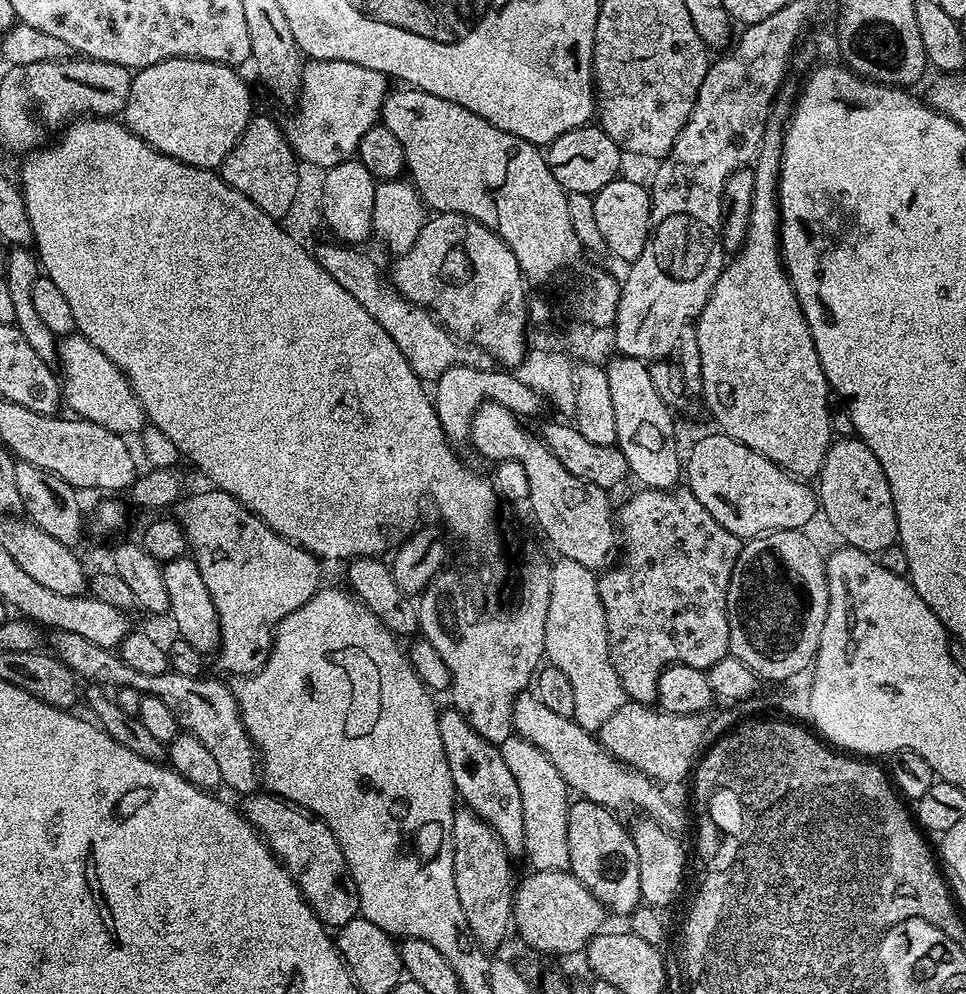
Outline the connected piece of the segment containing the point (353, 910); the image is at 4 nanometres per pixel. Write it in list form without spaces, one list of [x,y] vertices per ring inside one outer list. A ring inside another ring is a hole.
[[[264,790],[245,795],[243,800],[244,819],[268,845],[268,849],[273,852],[281,866],[292,875],[310,910],[314,910],[325,928],[338,930],[346,926],[346,922],[360,915],[358,890],[346,866],[346,858],[326,822]]]

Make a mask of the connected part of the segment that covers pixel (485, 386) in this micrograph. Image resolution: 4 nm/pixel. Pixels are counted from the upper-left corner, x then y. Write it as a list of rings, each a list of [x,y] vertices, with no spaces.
[[[454,366],[434,381],[434,388],[436,393],[433,391],[430,399],[436,406],[438,422],[442,424],[442,430],[448,439],[453,442],[468,440],[468,423],[472,420],[474,405],[481,404],[483,400],[498,402],[521,418],[534,415],[542,405],[540,393],[526,386],[526,382],[518,382],[516,375],[508,370],[471,372],[466,366]]]

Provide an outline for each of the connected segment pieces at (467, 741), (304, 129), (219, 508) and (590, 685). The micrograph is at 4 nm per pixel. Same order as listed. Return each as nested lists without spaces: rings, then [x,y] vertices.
[[[445,707],[438,715],[438,734],[442,734],[442,750],[446,750],[446,762],[450,766],[450,778],[456,787],[456,795],[482,822],[486,822],[498,834],[502,846],[509,857],[524,856],[526,825],[522,819],[522,797],[518,791],[518,782],[506,766],[499,747],[491,744],[458,710]]]
[[[341,60],[305,63],[300,74],[300,94],[294,105],[296,113],[286,124],[288,144],[305,165],[313,164],[319,170],[353,159],[362,134],[380,120],[380,111],[389,91],[389,77],[378,70]]]
[[[219,490],[208,491],[212,492],[185,495],[175,505],[174,519],[182,526],[184,537],[188,539],[190,558],[202,573],[202,582],[206,582],[210,598],[214,598],[214,610],[218,610],[220,664],[232,678],[252,676],[267,662],[268,654],[272,651],[272,638],[280,620],[286,618],[286,614],[294,614],[298,606],[302,606],[320,591],[322,564],[312,553],[270,530],[270,526],[266,526],[262,518],[255,516],[245,504],[236,501],[235,496]]]
[[[565,556],[553,561],[544,639],[544,653],[549,665],[561,670],[573,687],[572,718],[590,733],[598,732],[603,722],[628,700],[609,658],[609,632],[597,582],[597,573],[582,562]]]

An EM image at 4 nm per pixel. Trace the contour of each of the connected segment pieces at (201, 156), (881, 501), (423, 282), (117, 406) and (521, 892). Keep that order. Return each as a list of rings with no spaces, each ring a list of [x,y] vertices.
[[[170,58],[139,69],[132,77],[123,123],[142,142],[183,164],[219,169],[226,154],[254,115],[252,92],[230,64],[194,58]]]
[[[849,434],[845,440],[833,439],[818,477],[818,504],[822,516],[832,523],[843,543],[869,554],[879,554],[886,546],[897,543],[898,518],[886,474],[866,442]]]
[[[442,212],[425,219],[418,238],[414,238],[410,248],[399,253],[395,260],[396,265],[390,276],[392,287],[412,304],[428,309],[450,335],[465,344],[486,350],[486,354],[493,356],[497,365],[505,369],[515,369],[524,361],[525,351],[529,347],[530,296],[524,293],[526,277],[518,266],[518,258],[514,258],[514,250],[502,242],[497,232],[482,226],[482,222],[474,222],[474,218],[469,216]]]
[[[73,334],[59,341],[58,368],[62,373],[62,400],[66,408],[68,404],[69,413],[121,434],[136,434],[144,427],[146,417],[130,382],[86,337]]]
[[[571,870],[563,872],[537,872],[529,871],[529,876],[524,881],[515,885],[512,893],[512,918],[514,921],[515,935],[520,935],[520,940],[528,948],[536,952],[545,952],[548,956],[572,956],[575,952],[583,953],[588,943],[605,931],[604,916],[606,909]]]

